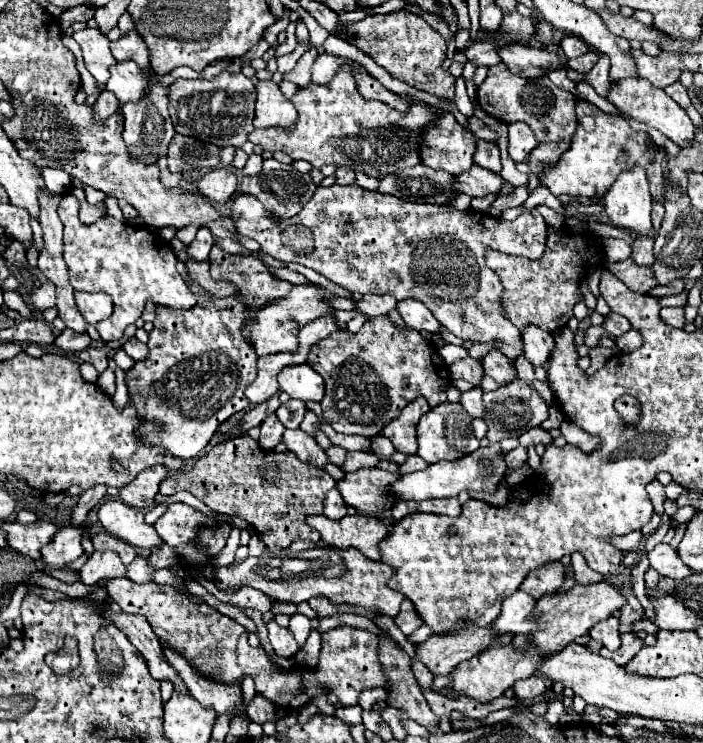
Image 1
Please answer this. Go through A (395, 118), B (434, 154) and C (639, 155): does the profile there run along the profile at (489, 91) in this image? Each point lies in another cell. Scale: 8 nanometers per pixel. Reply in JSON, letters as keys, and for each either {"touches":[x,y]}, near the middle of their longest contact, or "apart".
{"A":"apart","B":"apart","C":{"touches":[576,120]}}

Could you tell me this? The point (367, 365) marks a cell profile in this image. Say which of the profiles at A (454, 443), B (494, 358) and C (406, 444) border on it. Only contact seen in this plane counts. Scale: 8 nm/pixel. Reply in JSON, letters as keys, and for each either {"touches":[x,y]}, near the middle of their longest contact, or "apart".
{"A":{"touches":[438,405]},"B":"apart","C":{"touches":[404,407]}}

